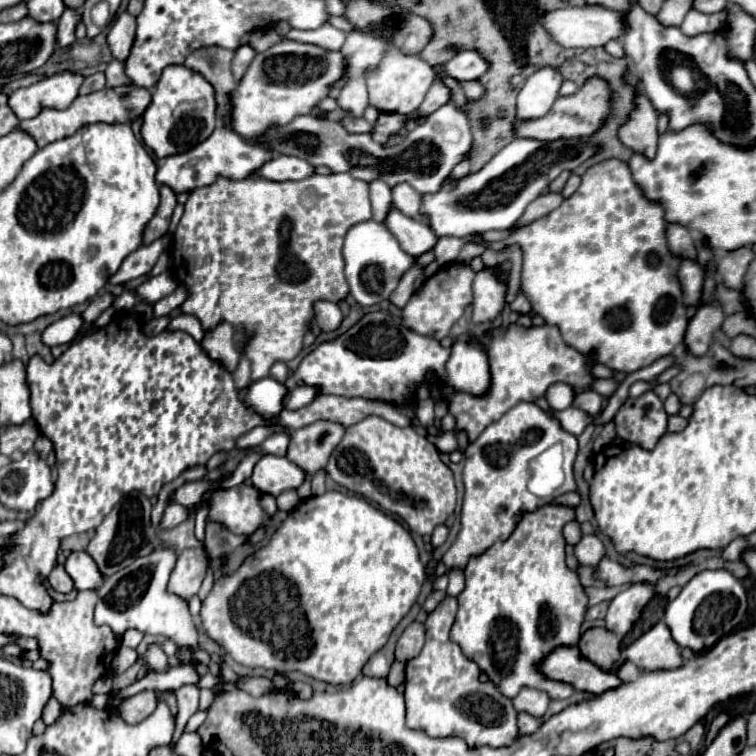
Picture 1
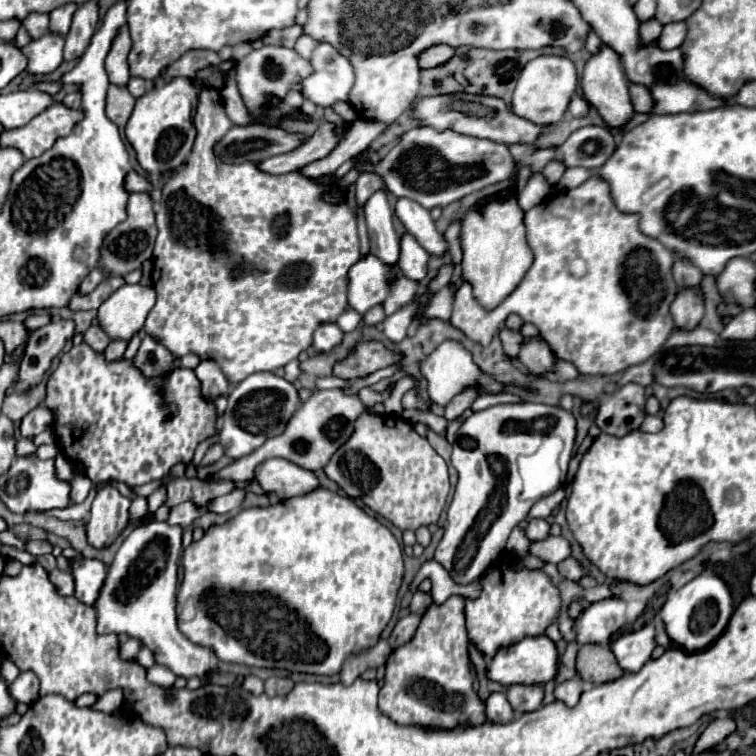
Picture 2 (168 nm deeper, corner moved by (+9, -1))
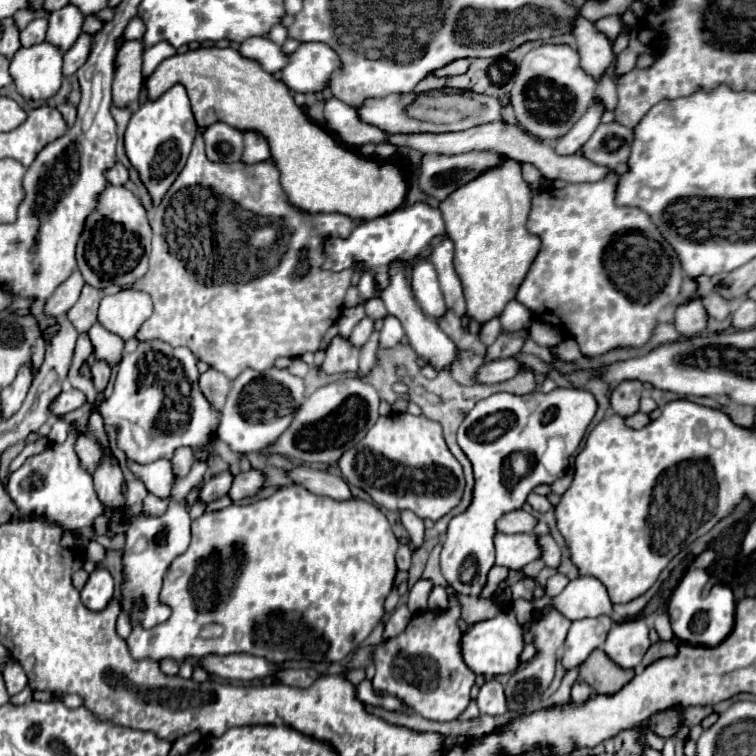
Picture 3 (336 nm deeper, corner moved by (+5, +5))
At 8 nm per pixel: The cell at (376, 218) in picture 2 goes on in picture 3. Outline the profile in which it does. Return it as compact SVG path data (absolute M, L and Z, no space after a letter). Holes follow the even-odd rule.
M394 260L390 264L390 268L388 268L388 286L380 290L380 298L384 300L388 312L400 318L400 322L402 322L402 326L406 330L410 346L426 362L432 362L432 366L436 370L450 368L450 364L452 364L452 360L456 356L456 344L438 328L436 320L428 320L428 316L424 316L424 312L420 312L420 304L416 304L416 296L412 292L412 286L410 286L410 280L408 280L408 272L406 272L406 266L404 266L402 260Z

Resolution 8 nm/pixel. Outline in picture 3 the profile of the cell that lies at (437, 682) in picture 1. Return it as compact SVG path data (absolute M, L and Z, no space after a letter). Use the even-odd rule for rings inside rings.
M448 586L448 608L442 612L422 612L416 614L408 628L396 638L384 640L376 650L376 676L372 688L378 696L400 696L404 704L416 710L428 720L456 720L470 704L470 690L474 686L476 674L464 664L460 656L460 636L458 626L462 618L462 606L458 602L458 592Z

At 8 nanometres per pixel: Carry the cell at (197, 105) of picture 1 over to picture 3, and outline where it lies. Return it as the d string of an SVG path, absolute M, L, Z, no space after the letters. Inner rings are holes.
M182 84L172 86L156 100L146 100L132 114L124 134L124 146L132 166L136 166L144 186L152 194L154 206L160 204L162 196L166 194L166 190L172 186L172 182L184 168L194 142L194 134L196 134L196 120L190 108L186 88Z

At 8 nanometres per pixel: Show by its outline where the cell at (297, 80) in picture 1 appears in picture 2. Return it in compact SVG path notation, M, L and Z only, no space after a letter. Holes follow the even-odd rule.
M262 46L262 48L252 50L246 58L242 58L238 62L236 82L238 82L238 90L240 90L248 110L252 114L260 116L260 114L272 112L272 110L264 108L264 104L270 96L278 96L280 100L284 100L290 86L298 84L300 78L304 78L304 74L310 74L310 72L312 72L312 66L308 66L308 60L300 58L296 54L296 50L284 48L284 46Z

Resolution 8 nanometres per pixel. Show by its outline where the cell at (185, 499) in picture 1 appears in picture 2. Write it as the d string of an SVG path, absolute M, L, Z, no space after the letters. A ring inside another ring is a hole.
M342 388L314 390L314 394L306 402L302 402L300 408L296 410L296 414L290 418L284 434L270 438L252 454L222 468L214 478L216 480L232 480L232 482L252 480L256 466L260 466L260 462L264 462L268 458L284 458L306 470L324 468L328 464L328 460L332 458L332 454L342 446L342 442L346 444L346 440L352 436L354 424L364 412L366 412L366 406L362 404L358 394L344 394Z

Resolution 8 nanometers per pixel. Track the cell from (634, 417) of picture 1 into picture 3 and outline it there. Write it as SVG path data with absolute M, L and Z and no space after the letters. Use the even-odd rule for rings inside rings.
M622 380L610 394L610 408L628 418L640 410L640 396L642 396L642 382L640 380Z

